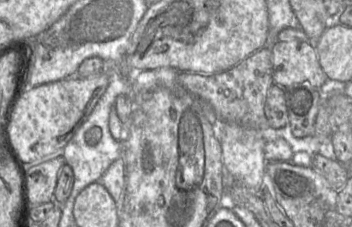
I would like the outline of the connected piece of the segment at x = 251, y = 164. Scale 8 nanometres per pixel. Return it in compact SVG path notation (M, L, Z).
M217 119L215 132L222 148L222 159L225 173L231 176L235 181L242 183L247 188L260 194L262 198L262 189L266 163L268 162L264 154L264 146L267 141L284 138L291 146L294 153L304 151L310 155L321 153L329 158L332 157L331 141L329 145L322 145L321 142L313 135L307 135L303 138L296 138L292 135L289 125L285 129L267 128L256 130L240 124Z

